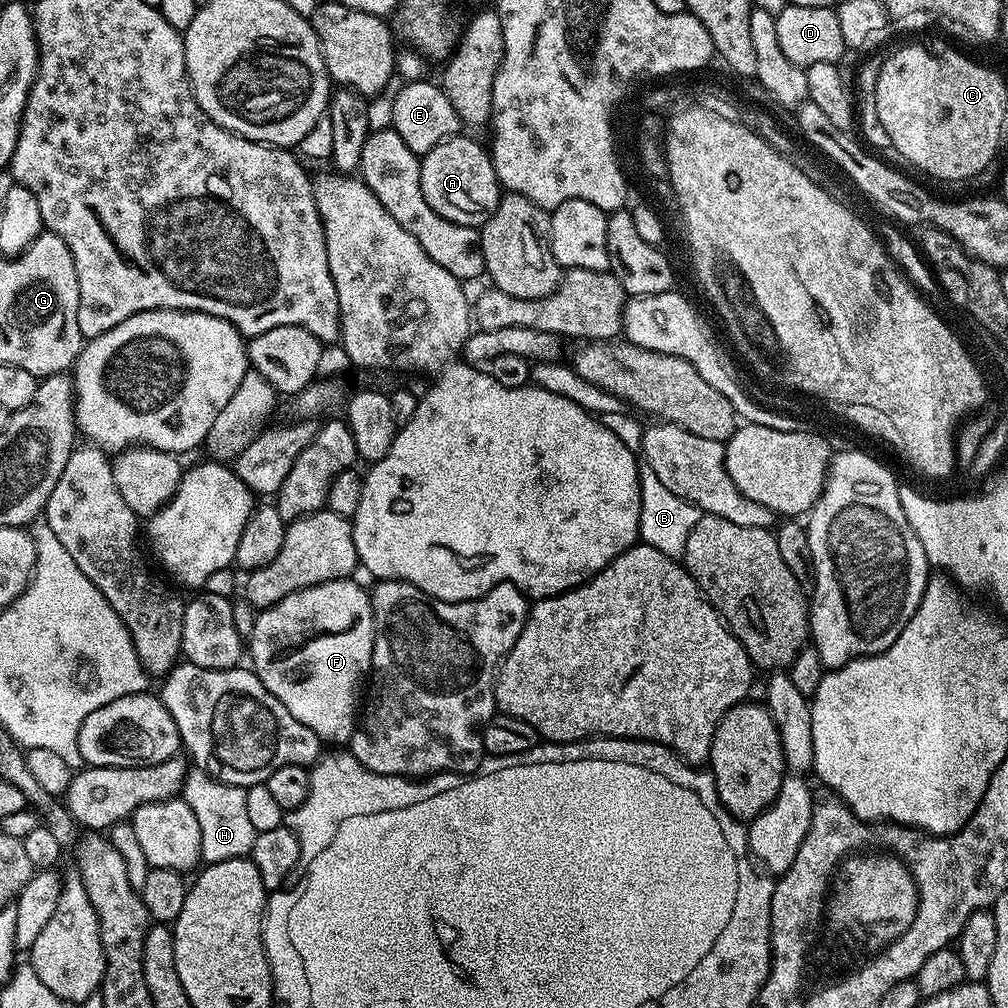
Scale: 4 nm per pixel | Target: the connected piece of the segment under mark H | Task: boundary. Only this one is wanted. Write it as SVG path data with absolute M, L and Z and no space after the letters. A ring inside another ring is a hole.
M203 770L189 771L184 780L182 799L194 810L198 830L202 834L200 859L205 865L226 862L230 858L248 858L258 833L246 811L246 791L238 784L227 784Z

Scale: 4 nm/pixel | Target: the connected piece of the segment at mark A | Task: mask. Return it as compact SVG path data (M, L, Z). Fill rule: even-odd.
M464 135L451 136L423 156L420 162L422 194L426 202L430 202L430 210L442 214L442 218L479 229L488 221L490 214L498 210L502 189L489 149Z

